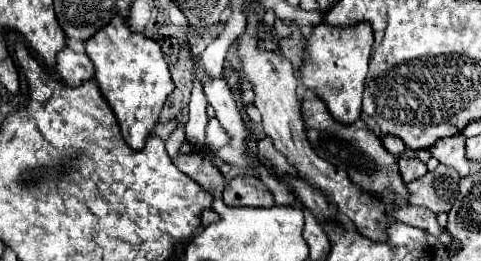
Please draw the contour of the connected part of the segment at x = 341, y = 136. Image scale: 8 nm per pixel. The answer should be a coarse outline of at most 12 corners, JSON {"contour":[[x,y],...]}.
{"contour":[[305,101],[309,143],[373,193],[409,199],[397,159],[361,119]]}

